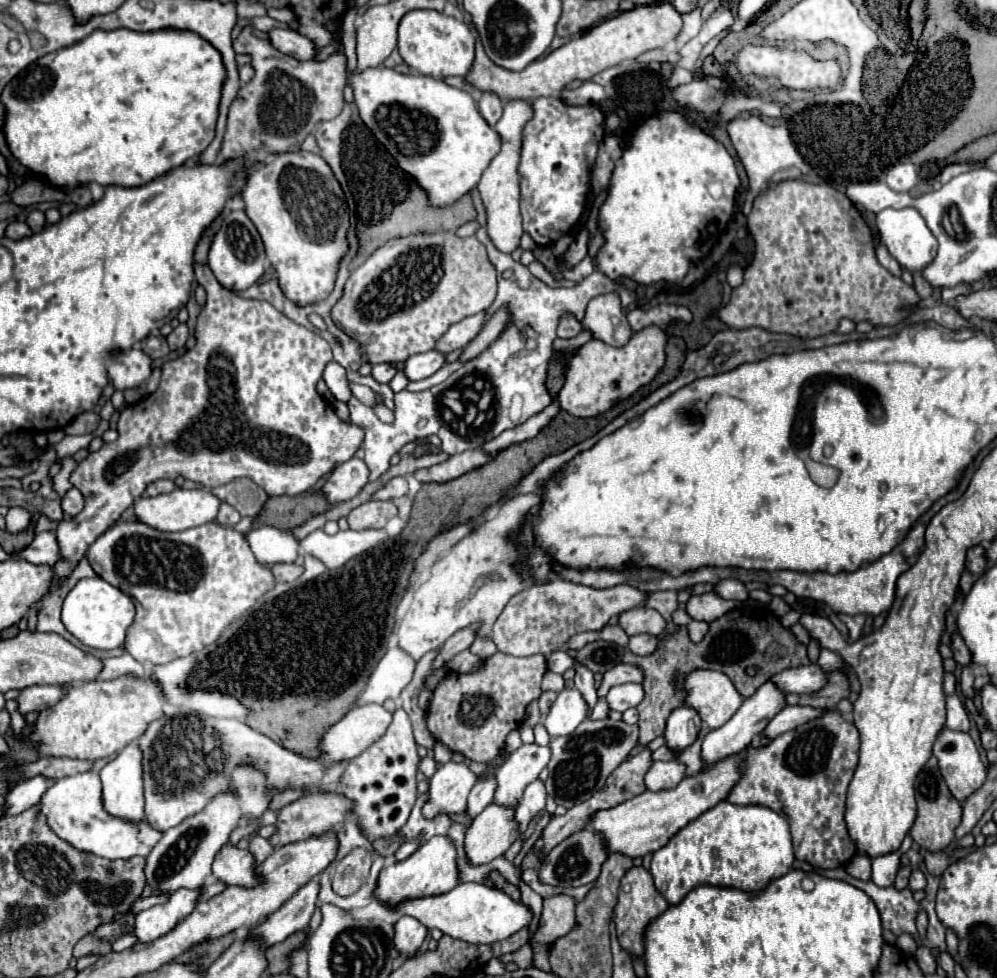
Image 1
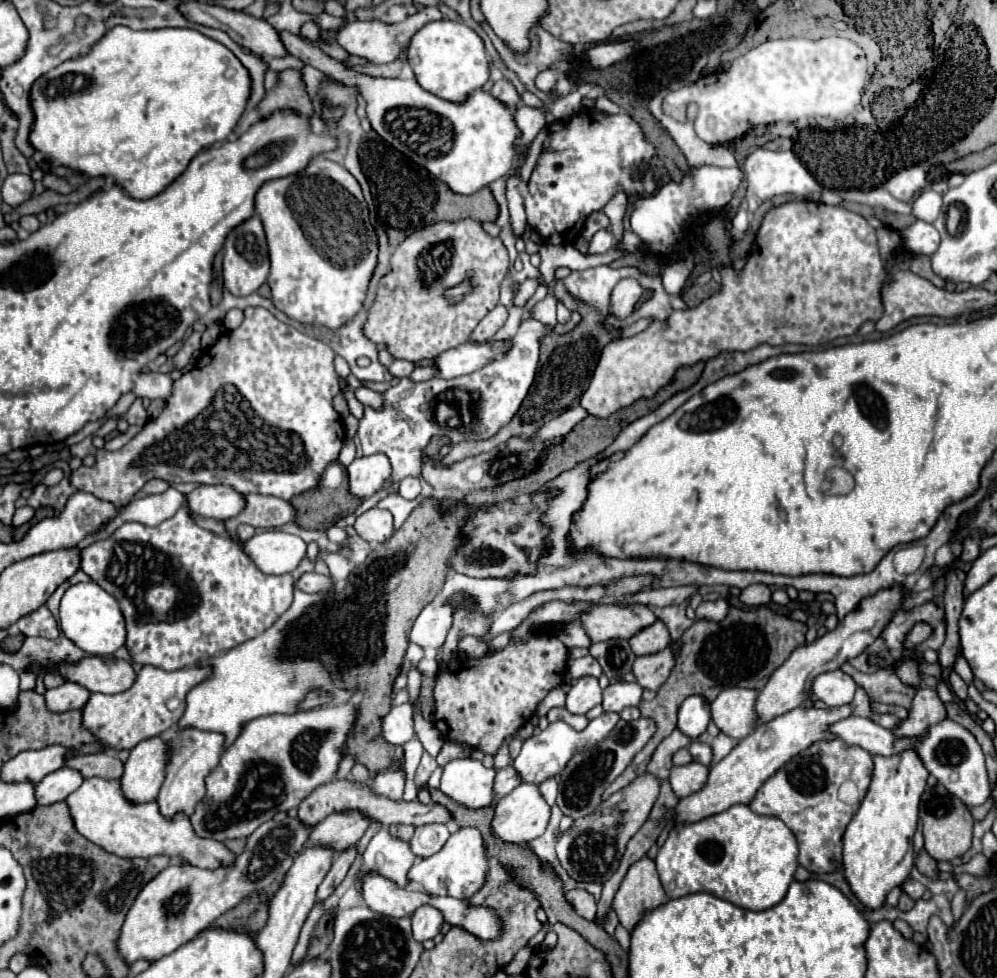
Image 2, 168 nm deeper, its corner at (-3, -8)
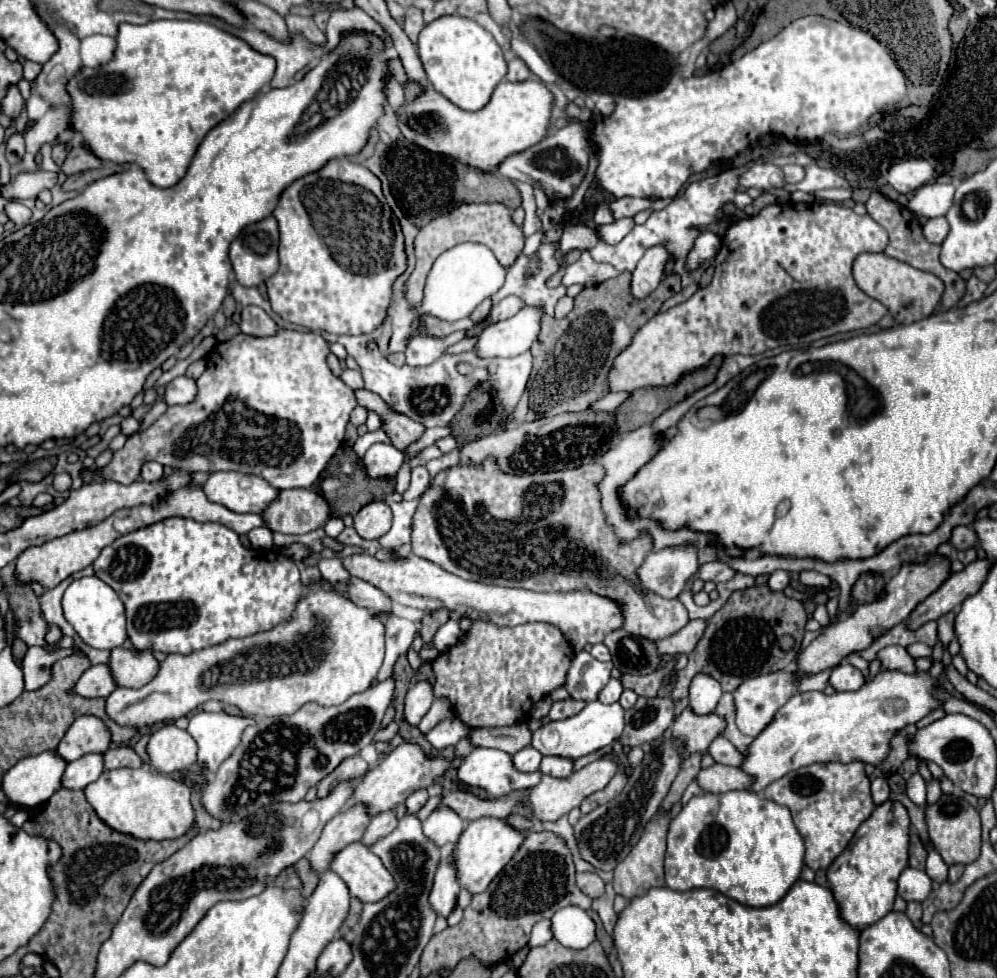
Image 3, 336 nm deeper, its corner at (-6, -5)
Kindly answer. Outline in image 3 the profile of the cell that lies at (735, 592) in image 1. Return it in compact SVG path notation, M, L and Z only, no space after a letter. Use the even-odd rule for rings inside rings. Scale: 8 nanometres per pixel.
M776 570L776 572L772 572L772 576L770 576L770 580L768 580L768 586L770 586L772 590L784 590L784 588L790 584L790 578L792 578L790 572L786 572L786 570Z

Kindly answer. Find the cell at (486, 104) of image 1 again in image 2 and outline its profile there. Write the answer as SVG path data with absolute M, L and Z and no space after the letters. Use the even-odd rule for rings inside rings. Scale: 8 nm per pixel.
M507 79L495 81L495 85L493 85L493 89L491 89L491 95L493 95L497 101L501 101L505 107L515 107L515 105L519 105L519 101L521 101L517 89L515 89Z

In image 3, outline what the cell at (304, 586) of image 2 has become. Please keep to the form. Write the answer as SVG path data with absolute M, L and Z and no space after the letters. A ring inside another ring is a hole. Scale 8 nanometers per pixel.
M352 578L350 584L336 584L336 590L344 592L354 604L372 608L376 614L392 612L392 600L382 590L360 578Z

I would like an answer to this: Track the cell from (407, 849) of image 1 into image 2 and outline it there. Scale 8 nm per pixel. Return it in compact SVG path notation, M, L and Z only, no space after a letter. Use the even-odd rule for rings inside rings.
M429 823L429 825L421 825L415 829L413 839L409 841L411 851L415 853L417 859L425 859L433 853L437 853L445 841L449 839L449 829L443 823Z

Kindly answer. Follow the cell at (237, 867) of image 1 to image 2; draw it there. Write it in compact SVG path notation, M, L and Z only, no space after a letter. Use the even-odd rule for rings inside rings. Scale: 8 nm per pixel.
M101 777L85 779L79 789L75 789L67 799L69 815L73 819L75 829L91 843L99 845L103 851L117 855L121 859L135 859L135 857L153 857L153 855L167 855L167 857L183 857L195 867L215 871L219 867L229 867L235 861L235 853L213 839L197 839L193 829L189 827L189 819L185 815L175 815L167 821L161 813L157 803L145 805L131 805L119 789L119 781L107 781Z

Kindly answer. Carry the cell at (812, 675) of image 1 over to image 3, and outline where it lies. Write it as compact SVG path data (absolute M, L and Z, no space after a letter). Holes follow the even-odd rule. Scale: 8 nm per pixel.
M848 662L838 664L830 676L830 684L834 686L834 690L860 690L864 686L864 682L866 680L864 680L862 672Z

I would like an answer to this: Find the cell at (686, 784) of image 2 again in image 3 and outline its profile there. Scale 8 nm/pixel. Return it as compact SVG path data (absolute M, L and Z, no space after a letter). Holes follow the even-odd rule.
M714 764L712 768L700 770L700 776L696 778L698 784L704 788L704 792L730 792L730 790L750 790L754 784L754 776L744 772L742 768Z

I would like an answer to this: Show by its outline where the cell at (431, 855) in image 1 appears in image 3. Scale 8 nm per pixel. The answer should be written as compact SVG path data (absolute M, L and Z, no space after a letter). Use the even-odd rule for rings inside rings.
M478 818L474 820L456 842L454 860L460 876L460 886L470 890L472 894L480 894L488 888L488 884L500 874L500 870L512 860L518 848L524 842L524 834L512 828L506 820L500 818Z

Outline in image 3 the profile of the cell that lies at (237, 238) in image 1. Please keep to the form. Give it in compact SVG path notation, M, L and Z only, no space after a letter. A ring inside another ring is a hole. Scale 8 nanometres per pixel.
M268 216L250 224L230 244L230 260L242 286L258 286L278 270L278 222Z

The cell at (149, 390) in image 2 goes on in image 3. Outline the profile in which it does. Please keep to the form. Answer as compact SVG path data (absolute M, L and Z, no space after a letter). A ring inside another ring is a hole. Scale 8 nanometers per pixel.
M180 376L168 384L164 400L166 400L166 404L190 404L190 402L194 402L196 392L198 392L196 380L188 378L188 376Z

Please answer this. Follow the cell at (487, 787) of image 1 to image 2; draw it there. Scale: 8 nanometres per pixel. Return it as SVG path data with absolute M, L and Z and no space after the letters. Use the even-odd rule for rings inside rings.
M513 767L501 769L495 775L495 783L493 783L493 801L491 801L491 809L497 807L499 799L503 799L505 795L509 795L517 785L521 783L521 779L517 779L517 773L513 771Z

